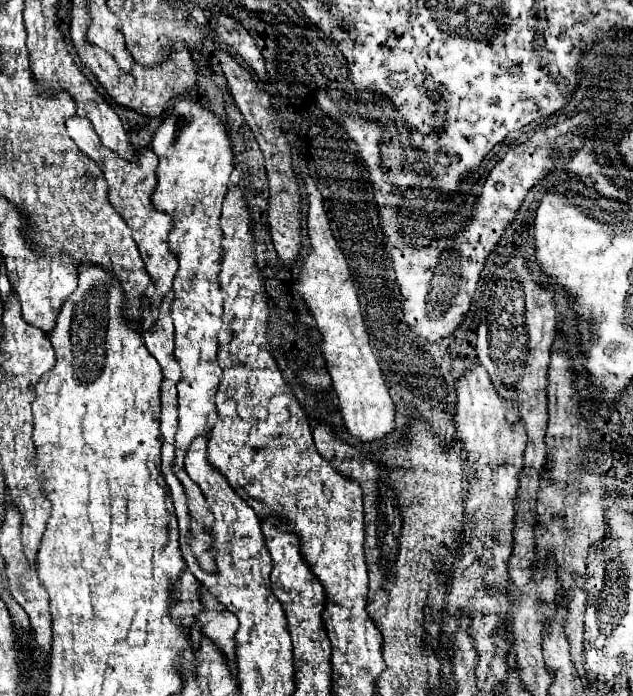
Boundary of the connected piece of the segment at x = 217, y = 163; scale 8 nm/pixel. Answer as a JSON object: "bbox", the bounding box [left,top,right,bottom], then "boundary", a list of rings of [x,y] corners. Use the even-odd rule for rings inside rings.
{"bbox":[152,99,234,471],"boundary":[[[180,99],[172,113],[160,123],[152,137],[152,149],[160,157],[158,163],[158,185],[152,195],[152,203],[156,209],[166,211],[174,217],[176,225],[170,233],[170,249],[172,253],[178,255],[180,269],[174,277],[174,303],[172,303],[172,319],[174,319],[174,329],[176,329],[176,361],[182,369],[182,381],[178,383],[178,433],[176,433],[176,459],[174,467],[176,471],[184,469],[184,457],[186,451],[192,443],[194,437],[198,437],[204,431],[210,431],[216,425],[216,405],[214,405],[214,395],[218,389],[218,379],[220,379],[220,365],[216,361],[216,351],[218,351],[218,329],[222,327],[222,291],[220,291],[220,261],[222,261],[222,227],[220,227],[220,209],[222,201],[226,197],[228,185],[230,185],[230,175],[234,171],[234,147],[228,135],[228,127],[220,117],[214,115],[214,111],[206,109],[198,99]]]}

